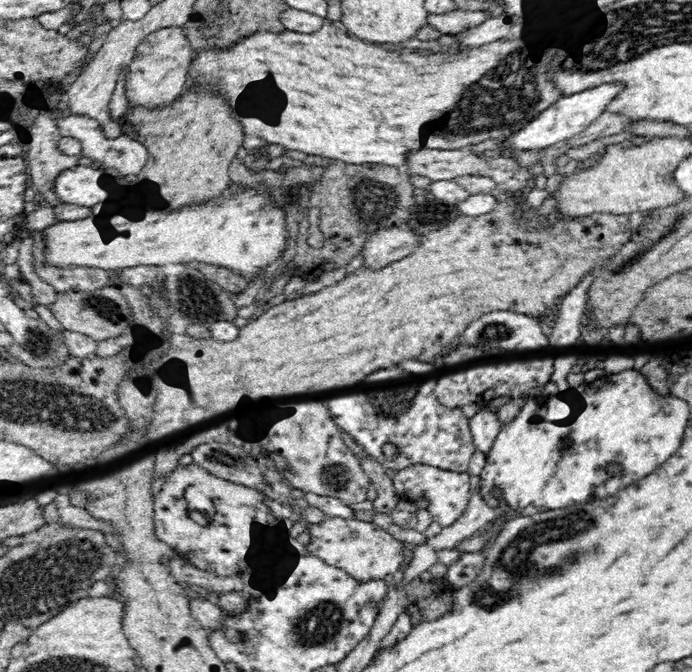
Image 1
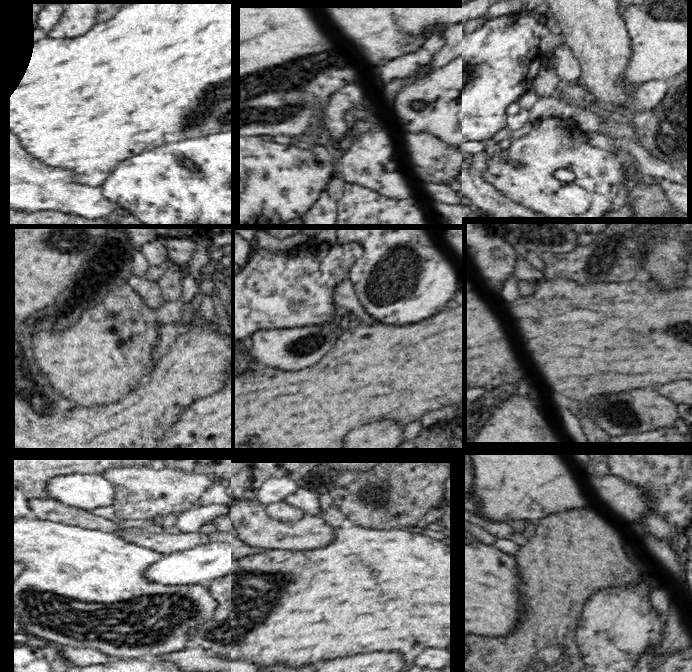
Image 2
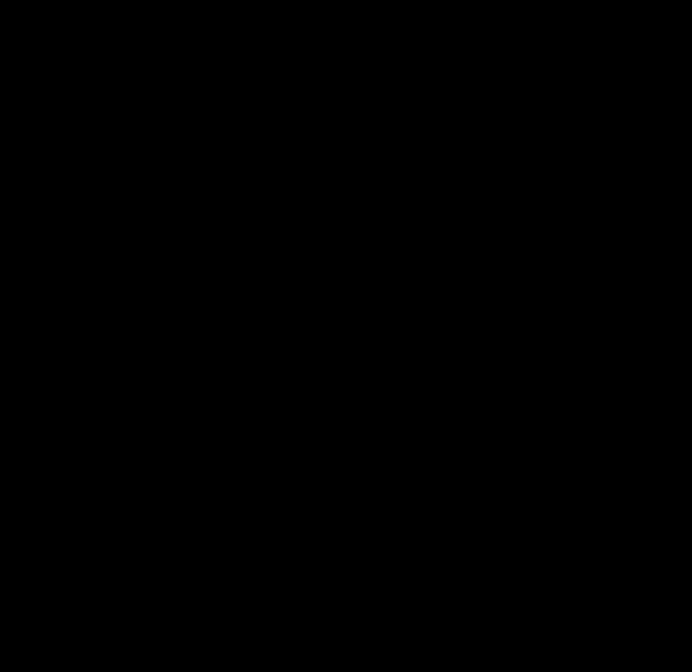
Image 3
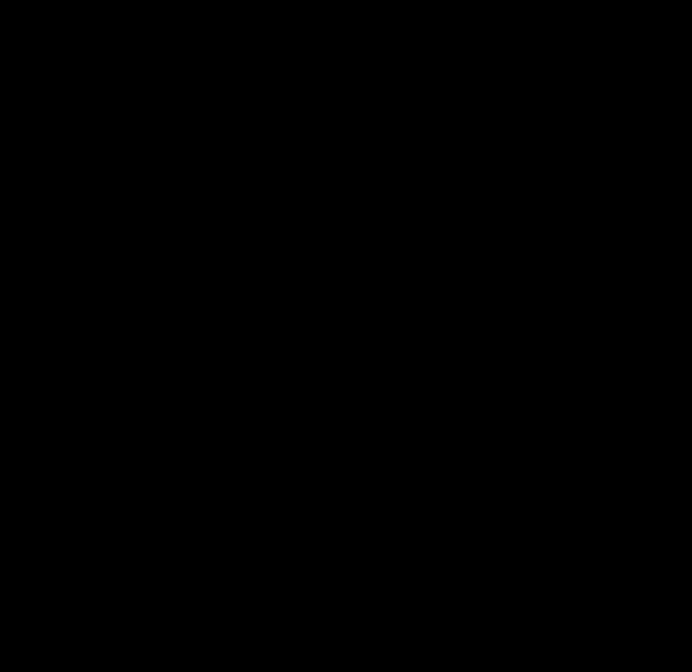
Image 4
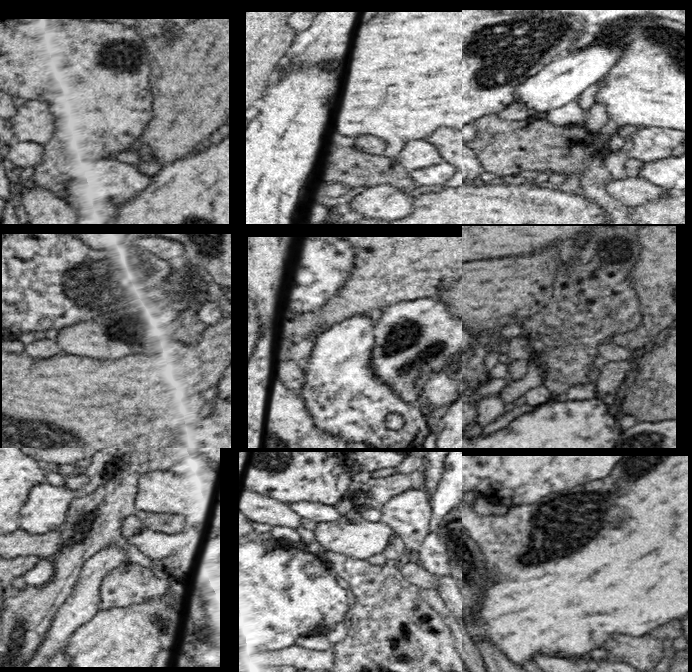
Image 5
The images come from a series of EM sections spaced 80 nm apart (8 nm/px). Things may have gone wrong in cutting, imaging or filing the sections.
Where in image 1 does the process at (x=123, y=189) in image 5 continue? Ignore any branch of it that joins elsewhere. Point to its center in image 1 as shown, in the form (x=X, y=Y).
(x=81, y=185)

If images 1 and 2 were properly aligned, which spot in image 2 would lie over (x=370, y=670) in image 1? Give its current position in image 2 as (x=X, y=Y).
(x=436, y=41)

